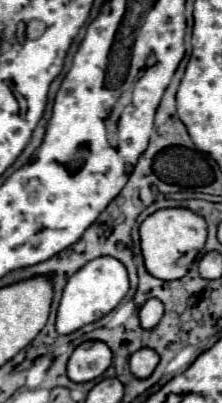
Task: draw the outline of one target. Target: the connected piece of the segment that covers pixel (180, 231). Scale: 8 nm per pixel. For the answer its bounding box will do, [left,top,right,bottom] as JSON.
[140,208,206,280]

